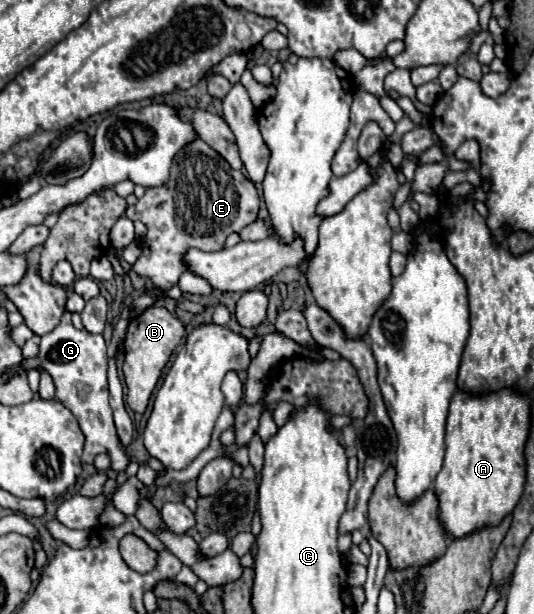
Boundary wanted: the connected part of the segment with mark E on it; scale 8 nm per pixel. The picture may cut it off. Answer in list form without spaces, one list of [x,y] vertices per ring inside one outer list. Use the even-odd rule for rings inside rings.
[[[204,140],[190,142],[180,150],[172,162],[170,180],[164,186],[148,188],[136,206],[128,206],[126,216],[138,218],[146,224],[148,236],[142,254],[132,266],[138,276],[146,276],[160,290],[178,284],[182,272],[188,270],[182,256],[188,248],[222,250],[232,232],[258,218],[258,190],[240,170],[234,170],[216,150]]]

